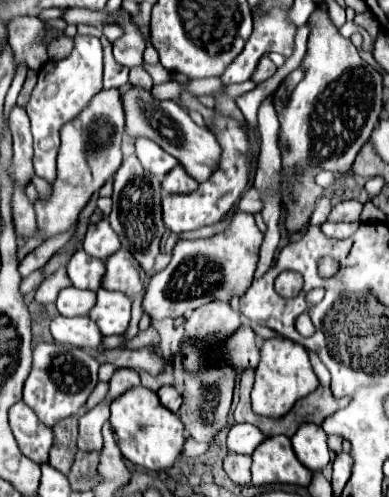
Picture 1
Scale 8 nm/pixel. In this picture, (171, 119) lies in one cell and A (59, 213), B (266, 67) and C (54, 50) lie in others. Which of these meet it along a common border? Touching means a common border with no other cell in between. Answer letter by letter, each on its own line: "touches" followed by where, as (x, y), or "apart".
A: touches (124, 113)
B: apart
C: apart

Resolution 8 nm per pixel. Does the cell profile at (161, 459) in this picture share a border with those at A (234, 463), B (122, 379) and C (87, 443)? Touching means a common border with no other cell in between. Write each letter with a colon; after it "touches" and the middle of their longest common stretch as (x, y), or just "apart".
A: apart
B: touches (126, 390)
C: touches (110, 411)

